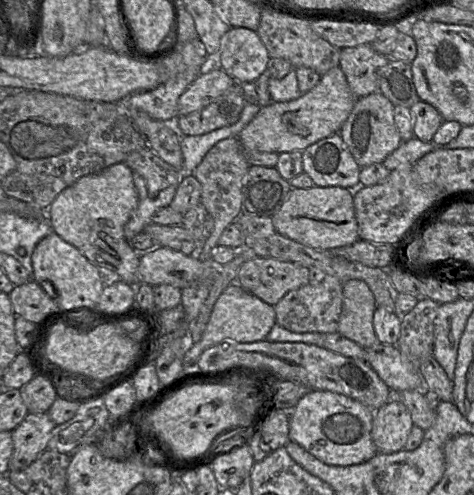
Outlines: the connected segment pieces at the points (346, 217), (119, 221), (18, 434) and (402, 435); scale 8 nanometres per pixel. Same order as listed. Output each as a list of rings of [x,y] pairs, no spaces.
[[[338,186],[292,188],[281,208],[271,217],[276,231],[296,242],[325,251],[353,244],[359,239],[354,189]]]
[[[124,163],[79,178],[62,190],[47,208],[53,232],[76,247],[90,263],[117,273],[121,280],[138,285],[139,254],[130,246],[124,227],[138,206],[133,171]]]
[[[28,413],[12,431],[14,449],[9,461],[9,471],[27,468],[48,449],[48,442],[55,426],[48,413]]]
[[[396,397],[374,412],[371,436],[378,453],[391,454],[404,449],[413,427],[406,406]]]

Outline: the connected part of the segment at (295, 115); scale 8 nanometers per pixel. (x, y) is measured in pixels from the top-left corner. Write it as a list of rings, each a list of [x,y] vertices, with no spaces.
[[[340,66],[334,67],[321,76],[319,83],[296,100],[273,102],[261,107],[257,115],[240,132],[245,152],[304,151],[308,146],[339,133],[350,115],[356,97],[350,90],[346,76]]]

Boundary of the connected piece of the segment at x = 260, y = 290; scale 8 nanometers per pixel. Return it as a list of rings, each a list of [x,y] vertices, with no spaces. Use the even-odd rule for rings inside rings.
[[[256,257],[241,265],[236,283],[274,306],[289,291],[309,283],[309,268],[294,262]]]

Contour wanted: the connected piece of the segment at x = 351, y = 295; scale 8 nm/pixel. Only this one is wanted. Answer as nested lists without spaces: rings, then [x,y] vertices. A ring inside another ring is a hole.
[[[352,279],[343,283],[343,304],[337,332],[363,348],[380,343],[373,327],[375,309],[374,295],[364,281]]]

